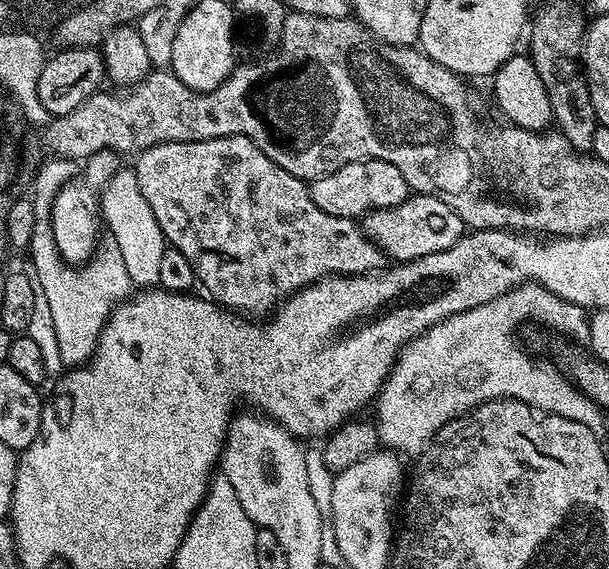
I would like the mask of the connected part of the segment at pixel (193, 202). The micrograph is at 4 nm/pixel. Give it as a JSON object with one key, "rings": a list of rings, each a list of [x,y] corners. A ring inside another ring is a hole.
{"rings":[[[228,135],[211,141],[160,143],[140,152],[136,159],[137,184],[143,197],[147,197],[147,205],[151,205],[151,213],[155,213],[155,221],[159,221],[159,229],[165,234],[166,244],[179,249],[179,253],[183,253],[183,257],[187,257],[187,261],[191,261],[197,274],[197,283],[205,286],[210,291],[206,292],[226,309],[244,313],[249,317],[265,317],[296,291],[302,291],[304,287],[309,287],[321,279],[327,279],[330,275],[363,275],[382,270],[386,266],[385,252],[380,251],[365,236],[364,230],[354,220],[340,219],[331,213],[323,213],[323,209],[319,209],[319,205],[315,205],[315,201],[310,197],[306,180],[295,177],[291,173],[287,173],[287,169],[275,165],[275,161],[271,161],[271,157],[267,157],[267,153],[263,153],[263,149],[259,149],[259,145],[255,145],[245,135]]]}

